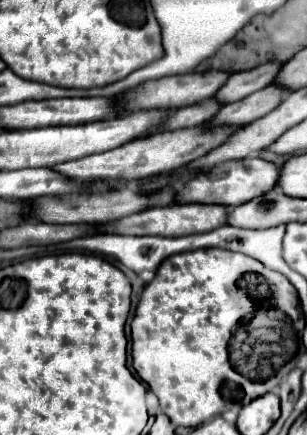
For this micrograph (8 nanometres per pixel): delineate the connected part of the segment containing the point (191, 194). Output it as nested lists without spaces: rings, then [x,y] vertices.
[[[242,158],[218,164],[208,174],[196,176],[194,180],[186,182],[178,190],[176,202],[204,202],[204,204],[230,204],[238,206],[254,196],[262,196],[262,192],[270,192],[278,186],[278,166],[262,160],[262,158]]]

